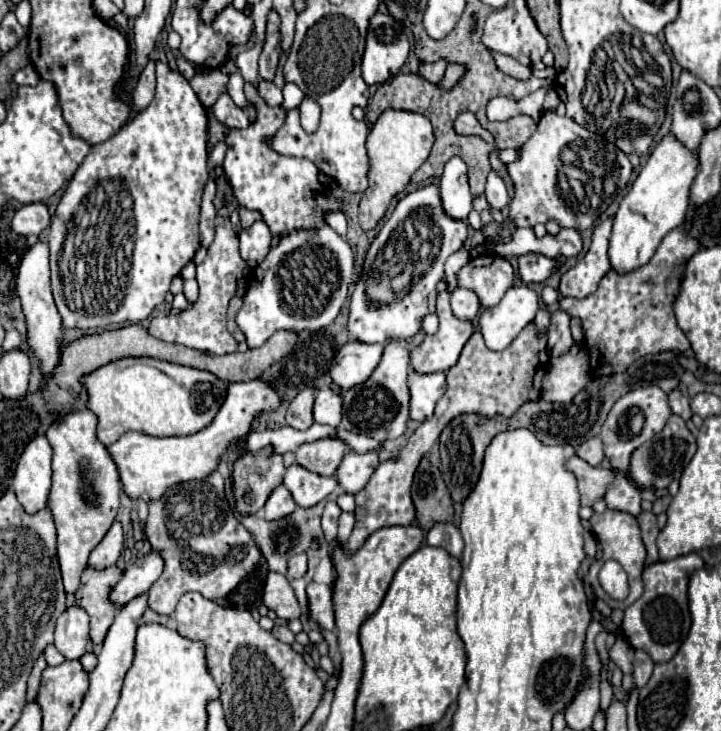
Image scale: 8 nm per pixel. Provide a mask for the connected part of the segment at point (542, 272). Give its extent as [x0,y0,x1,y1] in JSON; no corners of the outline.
[518,255,558,285]

